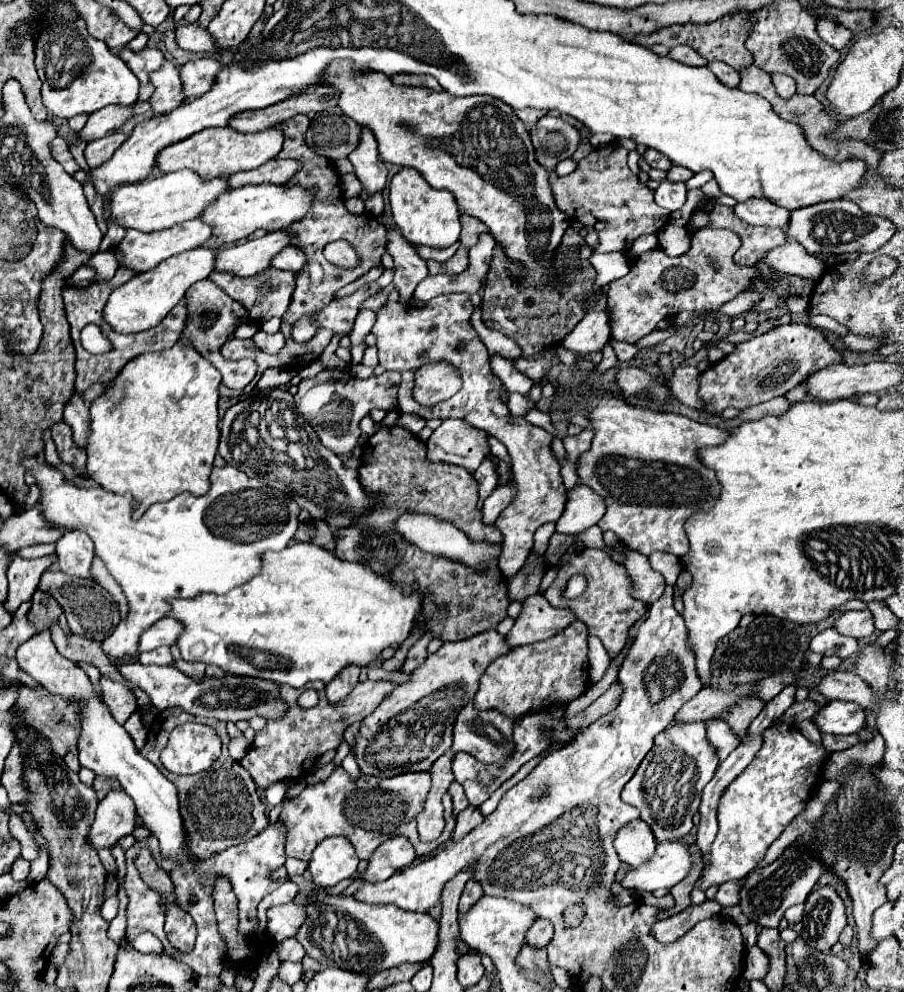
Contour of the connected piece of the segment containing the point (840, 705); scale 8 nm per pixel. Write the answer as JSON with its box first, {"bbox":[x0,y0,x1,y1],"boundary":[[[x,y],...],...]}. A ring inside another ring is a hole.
{"bbox":[811,700,865,734],"boundary":[[[831,700],[811,720],[821,732],[827,734],[855,734],[865,724],[865,712],[855,702]]]}

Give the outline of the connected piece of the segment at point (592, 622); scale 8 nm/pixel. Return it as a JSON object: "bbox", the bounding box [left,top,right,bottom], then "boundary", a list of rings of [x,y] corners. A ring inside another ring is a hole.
{"bbox":[545,548,647,658],"boundary":[[[585,548],[582,552],[576,552],[569,558],[569,562],[561,564],[561,568],[557,572],[557,578],[545,590],[545,598],[547,598],[547,602],[551,602],[551,606],[567,608],[581,622],[585,622],[589,634],[599,636],[599,640],[603,642],[609,658],[615,658],[623,650],[623,646],[627,642],[629,628],[637,620],[641,620],[645,610],[647,610],[645,604],[639,604],[637,600],[631,598],[631,582],[629,582],[629,576],[627,576],[625,568],[621,564],[613,562],[607,552],[594,548]],[[575,574],[583,574],[587,578],[587,588],[581,596],[569,600],[569,598],[563,596],[563,590],[567,586],[567,580]]]}

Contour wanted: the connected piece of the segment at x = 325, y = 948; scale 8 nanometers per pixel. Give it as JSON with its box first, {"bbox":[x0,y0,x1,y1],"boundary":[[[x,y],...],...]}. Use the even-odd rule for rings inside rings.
{"bbox":[295,892,439,976],"boundary":[[[319,892],[315,900],[309,900],[307,914],[307,928],[301,928],[295,938],[323,968],[337,966],[349,972],[373,976],[405,962],[429,964],[439,944],[439,922],[429,914],[403,912],[395,906],[359,904],[353,896],[339,898]]]}

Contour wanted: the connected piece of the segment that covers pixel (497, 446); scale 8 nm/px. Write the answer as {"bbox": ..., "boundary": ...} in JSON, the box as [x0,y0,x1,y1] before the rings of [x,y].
{"bbox":[488,435,512,466],"boundary":[[[490,435],[488,438],[488,443],[493,455],[505,460],[510,466],[512,466],[511,457],[505,446],[499,440]]]}

